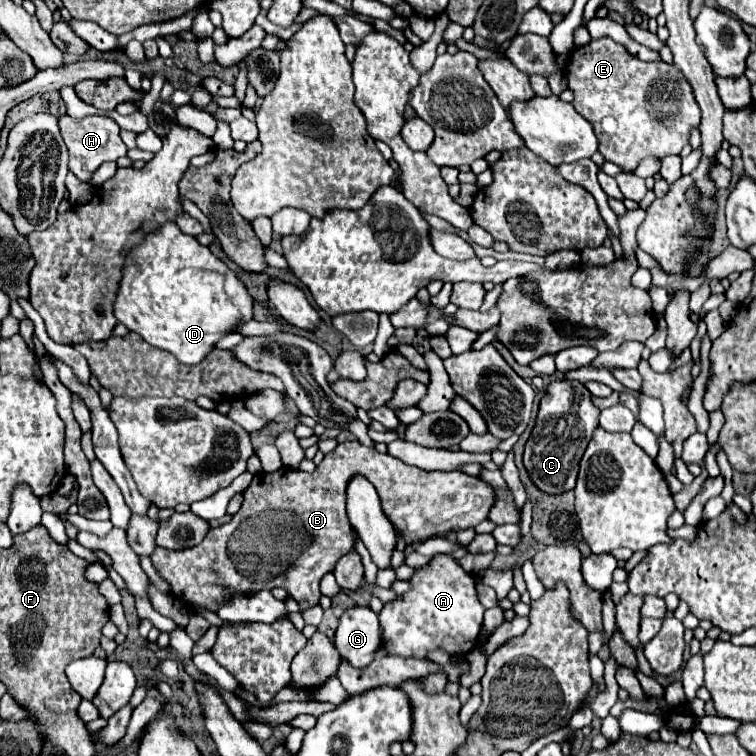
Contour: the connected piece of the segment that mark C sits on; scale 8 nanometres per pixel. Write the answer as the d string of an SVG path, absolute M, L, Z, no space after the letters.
M555 379L547 387L539 405L539 415L533 433L525 445L523 463L533 483L545 493L563 493L575 487L579 461L595 427L599 425L599 409L593 405L585 383L571 379Z

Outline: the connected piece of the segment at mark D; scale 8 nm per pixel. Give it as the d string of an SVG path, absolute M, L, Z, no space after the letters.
M165 223L157 233L147 235L143 245L137 245L129 253L113 307L119 323L129 331L139 333L149 345L173 353L183 365L201 363L211 351L215 351L219 339L255 317L255 301L237 273L213 255L209 247L199 245L195 237L183 233L175 223Z

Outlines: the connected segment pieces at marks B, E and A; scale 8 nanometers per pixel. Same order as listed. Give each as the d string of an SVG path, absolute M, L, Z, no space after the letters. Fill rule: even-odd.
M345 441L339 443L335 451L325 455L321 465L315 469L315 473L303 473L293 469L279 469L273 473L257 473L251 481L251 485L243 493L243 505L233 515L233 519L221 527L209 529L207 537L185 551L167 551L165 547L157 547L151 555L151 561L155 569L171 583L175 599L181 603L185 601L189 607L203 605L211 611L217 609L217 603L225 593L231 591L243 591L253 593L261 589L273 589L281 587L291 593L291 597L299 603L299 607L311 609L319 603L319 581L325 573L333 571L335 563L343 555L343 551L351 551L355 537L353 527L345 513L345 487L347 481L353 475L365 475L381 495L383 511L389 517L389 521L395 525L397 533L403 533L407 543L429 539L435 533L445 533L449 529L467 529L475 527L481 521L487 519L497 493L491 489L489 483L485 483L481 477L473 477L461 471L423 471L419 467L403 465L399 459L391 455L383 455L375 449L367 449L359 445L357 441Z
M611 37L593 39L583 47L575 47L569 53L563 75L575 95L575 111L581 113L597 133L599 153L623 171L635 171L641 159L649 155L661 159L679 153L689 143L689 129L699 125L701 111L683 73L663 61L645 63ZM603 117L615 119L617 125L611 133L601 127Z
M439 553L427 565L415 569L413 577L409 579L409 585L411 585L411 589L407 593L399 595L391 603L385 603L379 613L379 621L381 621L381 629L383 629L381 651L385 655L399 655L405 659L411 657L411 659L419 659L425 663L433 663L433 661L429 661L427 653L431 653L435 649L441 649L449 655L469 653L477 645L477 639L481 633L481 623L483 623L483 613L485 613L485 607L481 605L481 601L477 597L475 575L465 571L453 555Z

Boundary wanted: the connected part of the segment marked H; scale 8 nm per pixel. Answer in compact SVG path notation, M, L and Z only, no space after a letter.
M69 115L59 117L59 127L63 141L69 149L69 171L73 171L81 181L89 181L91 173L105 161L117 161L127 153L125 143L119 137L119 125L111 117L89 115L83 119L73 119Z

